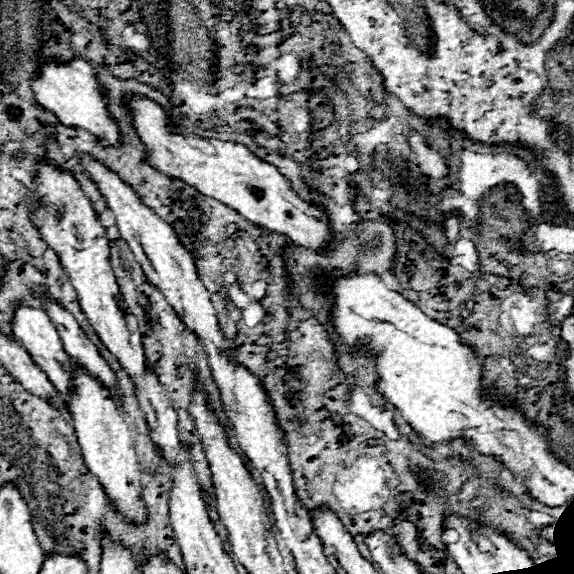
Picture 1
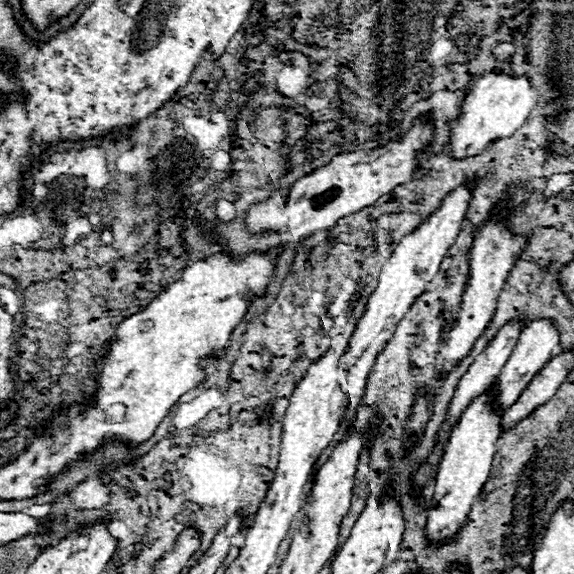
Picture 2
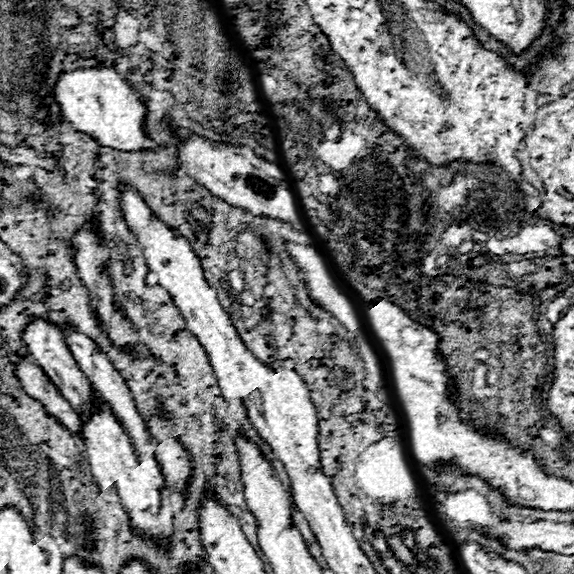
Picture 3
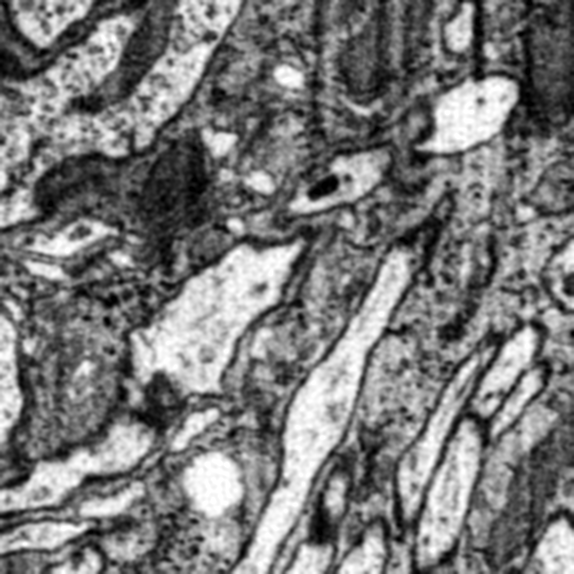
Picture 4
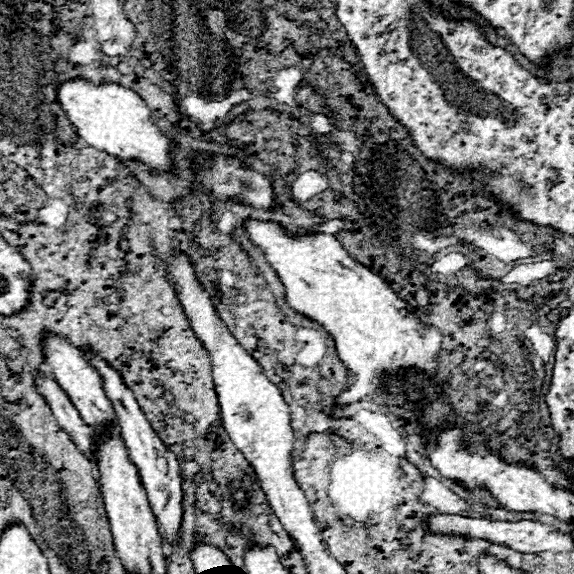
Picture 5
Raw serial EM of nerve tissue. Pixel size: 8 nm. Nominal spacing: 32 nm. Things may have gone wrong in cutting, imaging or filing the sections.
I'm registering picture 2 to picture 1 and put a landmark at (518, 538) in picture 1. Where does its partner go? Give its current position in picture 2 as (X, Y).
(52, 530)

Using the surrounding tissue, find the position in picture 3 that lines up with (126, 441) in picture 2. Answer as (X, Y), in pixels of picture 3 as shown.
(431, 452)

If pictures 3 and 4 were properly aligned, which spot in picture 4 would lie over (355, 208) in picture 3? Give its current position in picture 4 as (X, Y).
(195, 196)

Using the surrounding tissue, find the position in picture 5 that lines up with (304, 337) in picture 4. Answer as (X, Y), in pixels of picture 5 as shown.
(269, 337)

